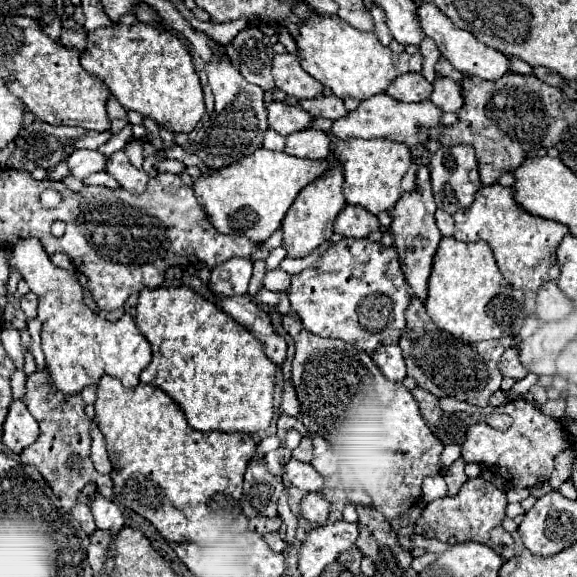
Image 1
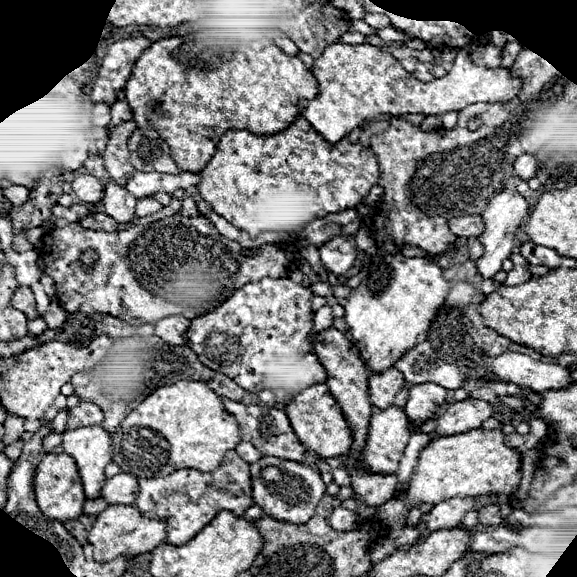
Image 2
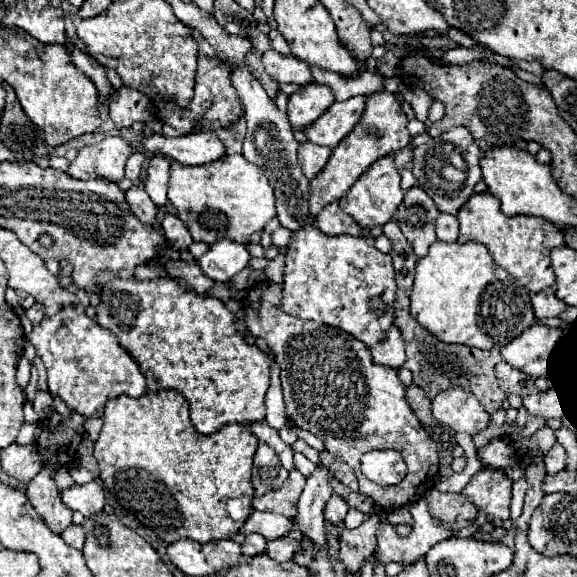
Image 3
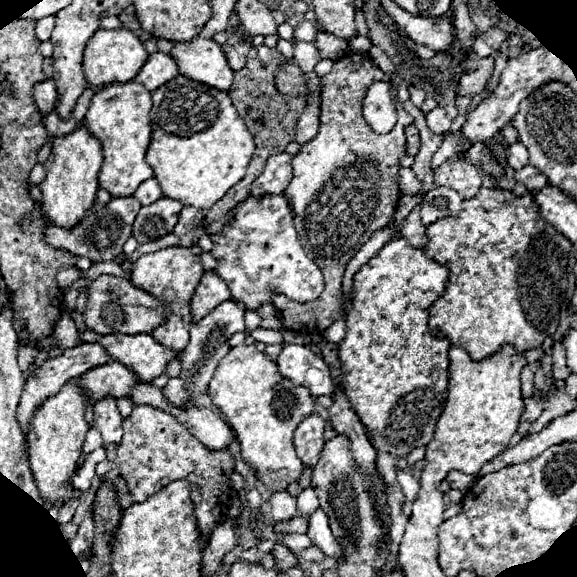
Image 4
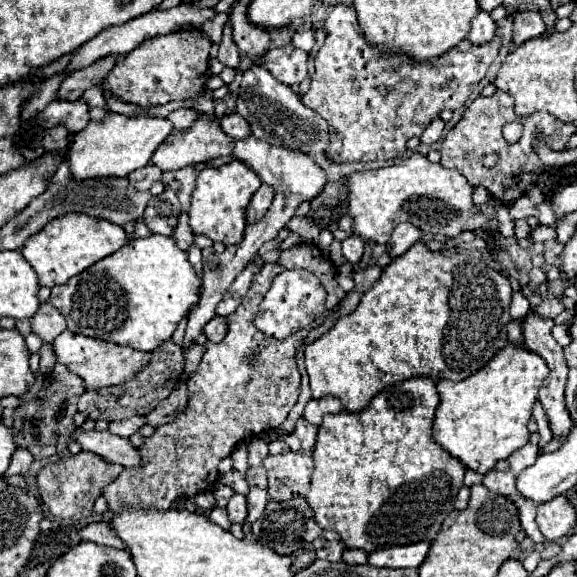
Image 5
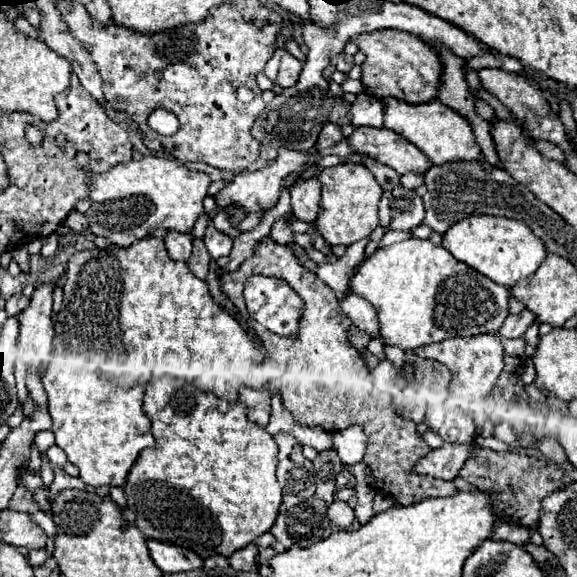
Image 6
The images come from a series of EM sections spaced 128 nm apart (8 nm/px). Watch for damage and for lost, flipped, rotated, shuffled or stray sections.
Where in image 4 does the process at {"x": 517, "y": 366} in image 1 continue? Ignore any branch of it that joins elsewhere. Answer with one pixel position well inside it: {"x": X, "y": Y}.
{"x": 236, "y": 47}

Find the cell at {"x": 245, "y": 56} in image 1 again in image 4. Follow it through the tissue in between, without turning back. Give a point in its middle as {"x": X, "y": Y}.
{"x": 79, "y": 545}

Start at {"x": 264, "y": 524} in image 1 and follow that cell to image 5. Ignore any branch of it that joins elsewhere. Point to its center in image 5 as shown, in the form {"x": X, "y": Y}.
{"x": 288, "y": 475}

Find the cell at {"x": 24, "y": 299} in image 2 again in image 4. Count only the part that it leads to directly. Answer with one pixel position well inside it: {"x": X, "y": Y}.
{"x": 438, "y": 76}

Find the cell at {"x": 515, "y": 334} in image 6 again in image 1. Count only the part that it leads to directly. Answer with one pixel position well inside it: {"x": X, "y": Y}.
{"x": 553, "y": 305}

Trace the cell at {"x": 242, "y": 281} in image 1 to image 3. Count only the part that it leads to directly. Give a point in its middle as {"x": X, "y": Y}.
{"x": 223, "y": 260}

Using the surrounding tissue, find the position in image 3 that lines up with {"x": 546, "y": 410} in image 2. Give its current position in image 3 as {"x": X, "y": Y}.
{"x": 232, "y": 9}

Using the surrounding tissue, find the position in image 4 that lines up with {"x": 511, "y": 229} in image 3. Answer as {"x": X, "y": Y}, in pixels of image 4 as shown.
{"x": 112, "y": 141}

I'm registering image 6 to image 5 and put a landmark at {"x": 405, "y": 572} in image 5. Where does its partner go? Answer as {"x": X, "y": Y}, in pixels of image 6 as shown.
{"x": 177, "y": 573}

